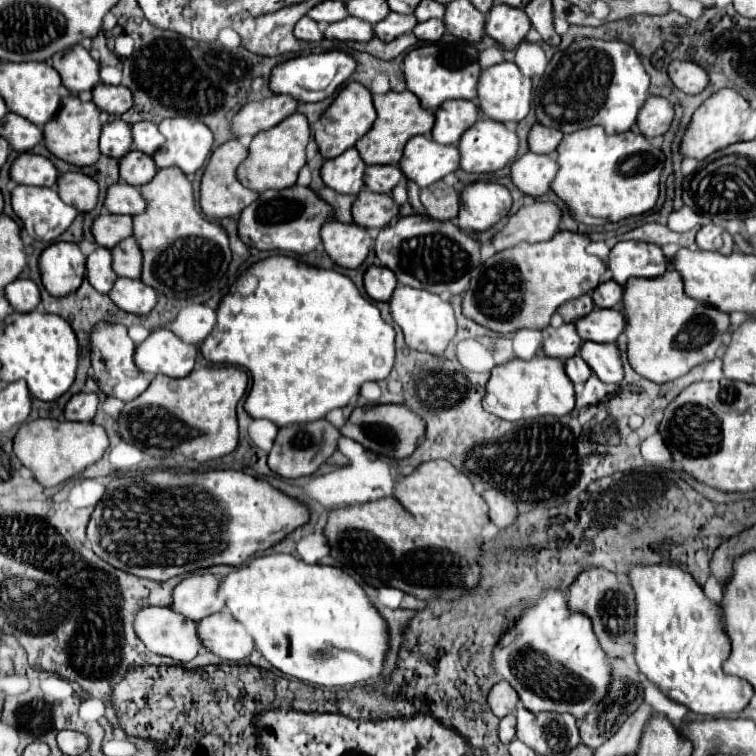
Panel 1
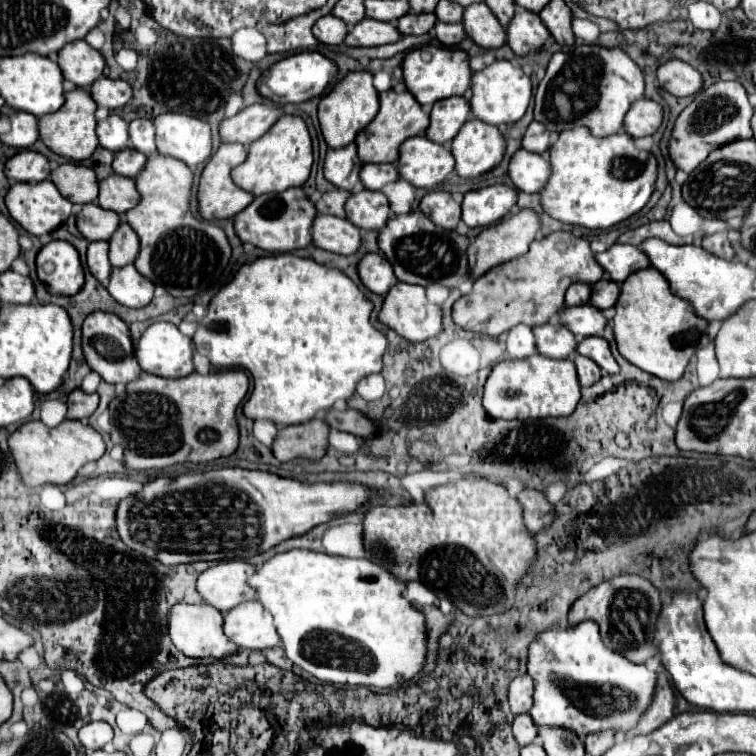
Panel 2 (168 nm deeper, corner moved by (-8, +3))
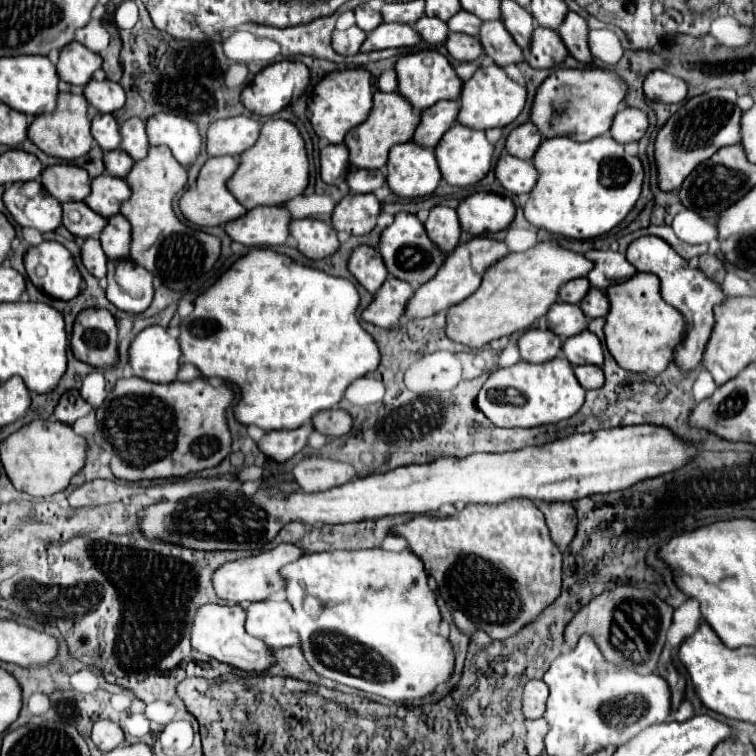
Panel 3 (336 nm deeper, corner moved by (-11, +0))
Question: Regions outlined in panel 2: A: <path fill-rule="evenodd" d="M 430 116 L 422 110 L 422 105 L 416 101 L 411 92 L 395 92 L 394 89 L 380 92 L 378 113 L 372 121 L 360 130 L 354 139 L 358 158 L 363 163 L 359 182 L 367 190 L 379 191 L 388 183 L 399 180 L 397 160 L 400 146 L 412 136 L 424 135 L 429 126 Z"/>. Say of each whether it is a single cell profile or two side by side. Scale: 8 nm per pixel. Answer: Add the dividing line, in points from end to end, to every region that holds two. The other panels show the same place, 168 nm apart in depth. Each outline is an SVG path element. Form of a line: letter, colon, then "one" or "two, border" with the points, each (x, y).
A: two, border (363, 163), (391, 162), (395, 164)

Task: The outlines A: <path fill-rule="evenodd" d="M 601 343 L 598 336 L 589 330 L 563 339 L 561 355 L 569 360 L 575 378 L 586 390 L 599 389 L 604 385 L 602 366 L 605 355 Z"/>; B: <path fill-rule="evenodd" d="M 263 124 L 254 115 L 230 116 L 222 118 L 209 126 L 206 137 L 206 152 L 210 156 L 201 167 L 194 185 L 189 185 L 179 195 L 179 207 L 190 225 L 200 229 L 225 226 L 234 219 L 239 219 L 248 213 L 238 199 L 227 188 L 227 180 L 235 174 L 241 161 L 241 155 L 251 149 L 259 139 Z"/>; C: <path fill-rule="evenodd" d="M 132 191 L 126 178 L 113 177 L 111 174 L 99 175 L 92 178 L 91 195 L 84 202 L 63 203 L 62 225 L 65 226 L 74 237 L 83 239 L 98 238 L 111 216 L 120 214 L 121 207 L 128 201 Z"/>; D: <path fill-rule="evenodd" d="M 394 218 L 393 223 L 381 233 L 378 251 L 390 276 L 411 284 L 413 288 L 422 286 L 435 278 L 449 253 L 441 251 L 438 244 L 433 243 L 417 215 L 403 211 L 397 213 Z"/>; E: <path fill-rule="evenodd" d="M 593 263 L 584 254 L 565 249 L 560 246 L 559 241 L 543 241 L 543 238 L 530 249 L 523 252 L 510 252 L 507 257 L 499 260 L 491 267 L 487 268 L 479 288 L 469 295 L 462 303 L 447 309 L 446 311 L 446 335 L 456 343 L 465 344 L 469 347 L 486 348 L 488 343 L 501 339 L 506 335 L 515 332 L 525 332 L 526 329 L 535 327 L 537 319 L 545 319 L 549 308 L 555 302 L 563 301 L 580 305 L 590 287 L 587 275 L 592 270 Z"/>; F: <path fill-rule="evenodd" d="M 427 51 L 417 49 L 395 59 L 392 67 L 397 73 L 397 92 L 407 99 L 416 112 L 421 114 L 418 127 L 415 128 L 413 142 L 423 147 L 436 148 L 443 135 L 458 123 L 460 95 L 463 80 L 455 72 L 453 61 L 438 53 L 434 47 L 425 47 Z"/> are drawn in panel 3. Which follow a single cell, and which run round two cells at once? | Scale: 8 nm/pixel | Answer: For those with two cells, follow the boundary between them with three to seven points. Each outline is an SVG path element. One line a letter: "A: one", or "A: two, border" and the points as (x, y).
A: two, border (573, 367), (583, 364), (595, 364), (601, 367)
B: two, border (210, 157), (230, 154), (239, 162)
C: two, border (83, 202), (92, 210), (108, 219)
D: one
E: two, border (586, 277), (579, 276), (565, 282), (558, 290), (558, 300)
F: two, border (457, 100), (442, 99), (419, 112)

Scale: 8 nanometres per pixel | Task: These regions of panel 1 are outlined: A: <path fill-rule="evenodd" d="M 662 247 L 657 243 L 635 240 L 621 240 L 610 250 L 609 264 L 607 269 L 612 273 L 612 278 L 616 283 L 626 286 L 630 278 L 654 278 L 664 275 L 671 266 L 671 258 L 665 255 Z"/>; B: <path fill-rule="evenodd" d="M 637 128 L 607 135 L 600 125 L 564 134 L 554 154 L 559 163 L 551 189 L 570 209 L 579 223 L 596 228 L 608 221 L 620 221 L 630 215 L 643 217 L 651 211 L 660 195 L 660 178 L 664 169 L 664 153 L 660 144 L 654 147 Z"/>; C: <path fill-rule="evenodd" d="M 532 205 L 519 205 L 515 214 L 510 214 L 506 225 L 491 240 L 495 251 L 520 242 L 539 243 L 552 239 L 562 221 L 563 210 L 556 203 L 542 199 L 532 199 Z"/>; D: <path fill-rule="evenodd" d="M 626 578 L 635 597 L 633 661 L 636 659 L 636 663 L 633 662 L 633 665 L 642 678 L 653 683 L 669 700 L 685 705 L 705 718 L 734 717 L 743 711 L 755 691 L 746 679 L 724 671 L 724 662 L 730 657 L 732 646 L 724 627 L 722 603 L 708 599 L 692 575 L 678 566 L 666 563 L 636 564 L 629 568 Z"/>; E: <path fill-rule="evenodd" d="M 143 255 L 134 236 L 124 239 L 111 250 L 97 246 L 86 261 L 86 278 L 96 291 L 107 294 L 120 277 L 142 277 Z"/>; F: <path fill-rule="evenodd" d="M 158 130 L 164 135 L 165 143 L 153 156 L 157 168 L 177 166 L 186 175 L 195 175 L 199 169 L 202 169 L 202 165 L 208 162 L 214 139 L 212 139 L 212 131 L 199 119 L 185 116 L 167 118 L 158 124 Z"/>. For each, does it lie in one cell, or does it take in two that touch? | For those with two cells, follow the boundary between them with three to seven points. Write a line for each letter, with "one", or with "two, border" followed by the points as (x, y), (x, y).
A: one
B: one
C: one
D: one
E: two, border (111, 250), (111, 267), (119, 277)
F: one

